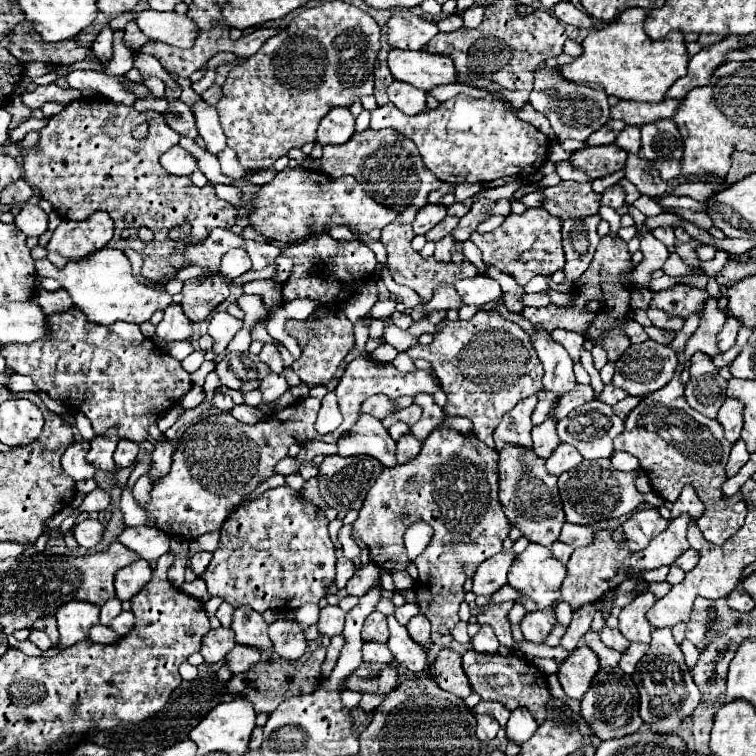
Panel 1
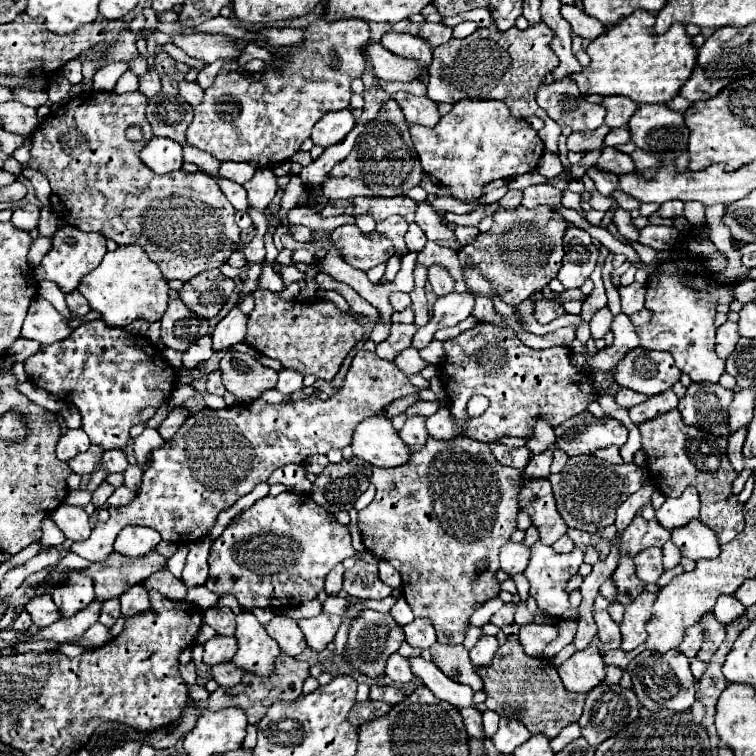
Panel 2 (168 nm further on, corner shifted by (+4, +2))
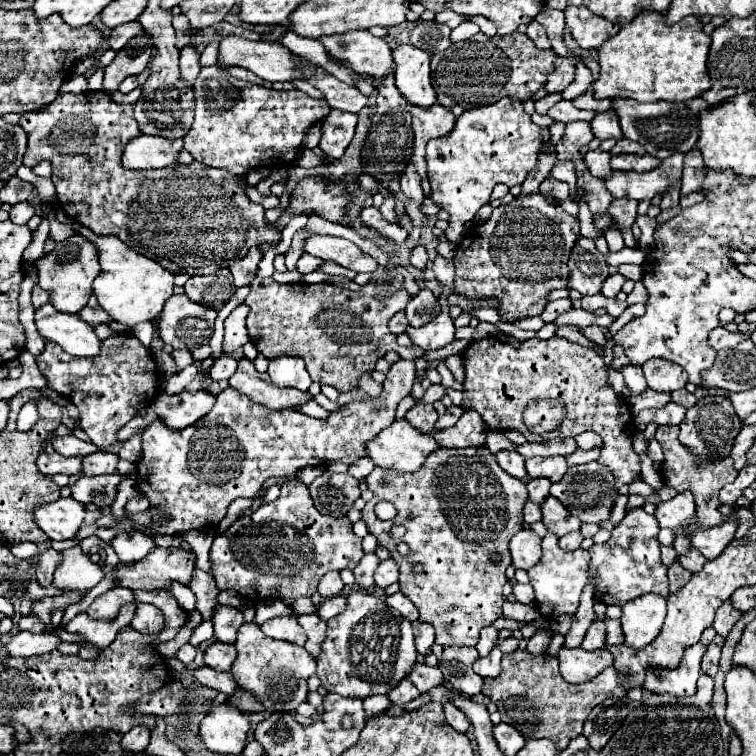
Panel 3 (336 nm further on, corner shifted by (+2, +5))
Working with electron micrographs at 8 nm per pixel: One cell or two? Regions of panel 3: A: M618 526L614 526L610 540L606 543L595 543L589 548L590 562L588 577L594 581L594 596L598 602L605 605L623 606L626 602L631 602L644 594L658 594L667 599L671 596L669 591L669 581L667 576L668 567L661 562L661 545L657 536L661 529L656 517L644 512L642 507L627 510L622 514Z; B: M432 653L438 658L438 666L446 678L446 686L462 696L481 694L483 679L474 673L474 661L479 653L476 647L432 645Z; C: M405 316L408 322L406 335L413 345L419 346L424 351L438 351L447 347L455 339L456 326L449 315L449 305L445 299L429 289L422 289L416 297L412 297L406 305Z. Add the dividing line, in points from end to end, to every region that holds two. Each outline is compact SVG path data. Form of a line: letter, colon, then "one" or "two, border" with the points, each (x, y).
A: one
B: one
C: two, border (441, 300), (441, 311), (435, 317), (419, 327), (409, 325)

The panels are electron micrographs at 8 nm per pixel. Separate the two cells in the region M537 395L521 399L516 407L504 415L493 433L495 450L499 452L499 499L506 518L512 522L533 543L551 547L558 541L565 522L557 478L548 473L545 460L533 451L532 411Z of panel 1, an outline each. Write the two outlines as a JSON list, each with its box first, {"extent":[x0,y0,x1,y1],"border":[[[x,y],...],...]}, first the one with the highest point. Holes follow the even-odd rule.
[{"extent":[493,394,536,452],"border":[[[536,394],[528,396],[526,399],[521,399],[514,409],[504,415],[493,433],[497,452],[503,451],[507,446],[518,446],[521,449],[533,448],[531,416],[536,403]]]},{"extent":[499,446,565,547],"border":[[[507,446],[499,452],[499,499],[506,518],[533,543],[551,547],[558,541],[565,522],[557,478],[548,473],[545,460],[533,448]]]}]

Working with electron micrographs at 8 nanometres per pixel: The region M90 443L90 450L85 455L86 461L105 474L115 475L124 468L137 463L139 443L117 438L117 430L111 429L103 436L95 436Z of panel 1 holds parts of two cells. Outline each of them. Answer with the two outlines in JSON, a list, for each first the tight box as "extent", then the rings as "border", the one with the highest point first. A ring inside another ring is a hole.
[{"extent":[85,429,118,475],"border":[[[111,429],[103,436],[95,436],[90,443],[90,450],[85,455],[86,461],[105,474],[115,475],[118,471],[114,464],[114,450],[118,444],[117,430]]]},{"extent":[113,439,140,470],"border":[[[128,439],[118,440],[113,456],[117,470],[134,466],[137,463],[138,452],[140,451],[138,445],[139,443],[129,442]]]}]

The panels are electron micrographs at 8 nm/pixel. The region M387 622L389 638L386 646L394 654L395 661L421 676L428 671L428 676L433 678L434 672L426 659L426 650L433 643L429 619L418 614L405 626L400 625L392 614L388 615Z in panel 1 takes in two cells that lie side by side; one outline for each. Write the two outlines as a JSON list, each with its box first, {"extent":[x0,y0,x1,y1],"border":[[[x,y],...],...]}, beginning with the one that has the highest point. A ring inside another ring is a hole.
[{"extent":[386,614,434,678],"border":[[[394,614],[388,615],[387,622],[389,638],[386,646],[394,654],[395,661],[412,673],[421,676],[424,676],[424,673],[428,671],[428,676],[433,678],[434,672],[430,664],[428,664],[428,659],[426,659],[427,649],[410,637],[405,625],[400,625]]]},{"extent":[405,614,433,649],"border":[[[418,614],[405,626],[416,643],[427,649],[433,642],[431,639],[431,623],[425,615]]]}]

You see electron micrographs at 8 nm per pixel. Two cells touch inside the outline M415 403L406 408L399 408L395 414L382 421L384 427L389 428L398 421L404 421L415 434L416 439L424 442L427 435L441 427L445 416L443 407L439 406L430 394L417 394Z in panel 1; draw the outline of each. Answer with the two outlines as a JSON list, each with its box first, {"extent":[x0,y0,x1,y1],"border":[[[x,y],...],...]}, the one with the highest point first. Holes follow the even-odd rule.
[{"extent":[409,394,445,442],"border":[[[417,394],[414,396],[415,402],[421,407],[423,413],[420,420],[413,426],[409,426],[411,433],[415,434],[416,439],[424,442],[427,435],[441,427],[445,416],[443,407],[439,406],[430,394]]]},{"extent":[382,402,423,428],"border":[[[415,402],[409,407],[397,409],[395,414],[392,414],[392,416],[384,419],[382,421],[382,424],[384,425],[384,427],[389,428],[398,421],[404,421],[404,423],[407,423],[408,426],[413,426],[420,420],[422,413],[423,410]]]}]

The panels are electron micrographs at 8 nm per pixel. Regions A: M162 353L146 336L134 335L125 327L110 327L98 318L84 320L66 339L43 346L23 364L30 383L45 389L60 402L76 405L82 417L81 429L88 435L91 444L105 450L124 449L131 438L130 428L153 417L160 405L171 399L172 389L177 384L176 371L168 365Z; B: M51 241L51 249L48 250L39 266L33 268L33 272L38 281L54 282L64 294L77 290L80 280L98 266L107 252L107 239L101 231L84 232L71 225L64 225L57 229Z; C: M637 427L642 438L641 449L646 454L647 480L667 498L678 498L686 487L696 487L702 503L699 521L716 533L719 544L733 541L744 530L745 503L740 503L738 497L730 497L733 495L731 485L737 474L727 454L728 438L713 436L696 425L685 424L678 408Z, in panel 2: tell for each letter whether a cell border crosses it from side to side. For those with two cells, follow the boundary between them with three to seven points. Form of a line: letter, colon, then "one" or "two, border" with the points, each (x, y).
A: one
B: one
C: one

